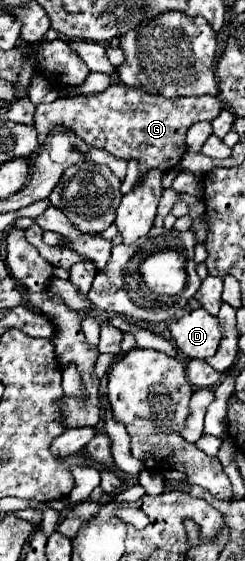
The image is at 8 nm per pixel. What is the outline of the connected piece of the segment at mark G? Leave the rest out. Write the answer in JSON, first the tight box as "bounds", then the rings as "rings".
{"bounds":[35,85,221,175],"rings":[[[111,85],[101,93],[93,95],[75,95],[67,99],[57,99],[53,103],[39,103],[35,107],[35,129],[39,133],[39,143],[43,143],[45,135],[51,133],[51,127],[55,125],[65,125],[67,129],[75,131],[87,145],[99,147],[109,151],[115,157],[131,159],[135,157],[139,161],[139,175],[143,175],[149,169],[161,169],[161,171],[171,171],[183,157],[185,153],[185,133],[187,129],[197,123],[197,121],[211,121],[219,111],[221,111],[221,99],[203,95],[203,97],[163,97],[163,95],[151,95],[145,93],[137,87],[129,85]]]}

